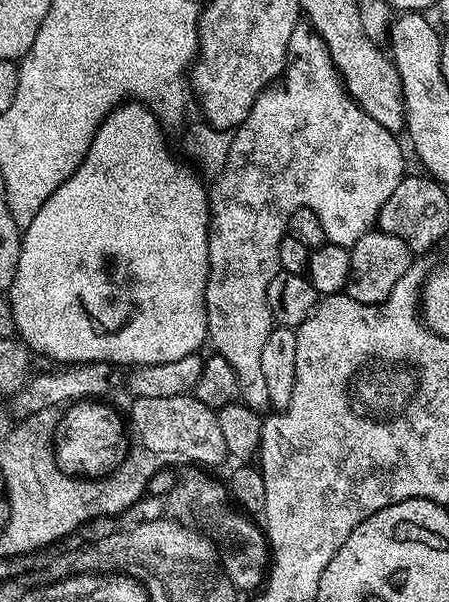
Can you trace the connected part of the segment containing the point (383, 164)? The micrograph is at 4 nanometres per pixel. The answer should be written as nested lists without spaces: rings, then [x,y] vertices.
[[[301,21],[297,23],[294,33],[290,33],[288,62],[282,76],[283,83],[284,87],[272,85],[265,89],[257,97],[250,109],[250,113],[246,117],[246,121],[235,128],[232,144],[230,145],[230,153],[226,157],[220,174],[215,176],[213,183],[216,184],[211,184],[208,192],[208,280],[206,281],[206,293],[204,294],[206,317],[208,318],[207,342],[210,347],[212,343],[211,350],[215,354],[226,357],[226,361],[230,361],[230,365],[234,368],[234,373],[238,373],[240,399],[242,402],[247,407],[255,407],[257,409],[264,409],[264,407],[267,408],[269,406],[270,389],[266,389],[266,377],[262,373],[262,344],[265,343],[266,337],[270,337],[274,324],[270,313],[270,305],[266,301],[266,289],[270,289],[270,281],[274,281],[276,272],[280,270],[278,245],[287,232],[290,213],[294,213],[294,209],[302,209],[303,207],[314,209],[314,213],[318,213],[318,221],[322,221],[325,240],[334,245],[342,245],[351,249],[358,241],[358,237],[362,237],[368,231],[373,230],[374,224],[379,218],[382,205],[386,203],[390,193],[394,193],[394,189],[398,189],[401,179],[406,174],[404,155],[399,143],[396,141],[397,136],[393,132],[387,131],[382,125],[378,125],[378,121],[374,121],[374,117],[367,115],[348,96],[348,92],[344,90],[344,84],[341,83],[339,75],[336,74],[336,67],[332,63],[332,58],[326,49],[326,45],[319,35],[308,26],[307,22]]]

